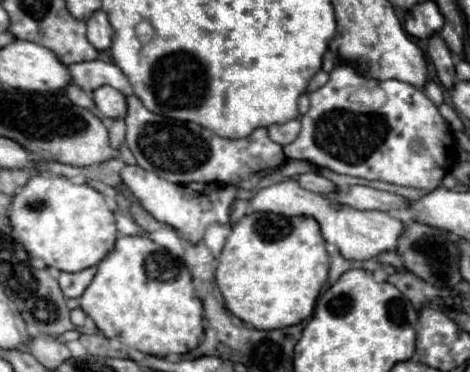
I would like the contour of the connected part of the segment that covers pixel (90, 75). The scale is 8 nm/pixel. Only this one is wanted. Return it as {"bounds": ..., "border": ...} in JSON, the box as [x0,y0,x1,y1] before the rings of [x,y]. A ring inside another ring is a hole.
{"bounds":[70,60,134,96],"border":[[[102,60],[82,62],[82,64],[72,64],[70,70],[74,84],[86,92],[92,92],[100,86],[112,86],[120,90],[124,96],[134,94],[128,78],[122,74],[122,70],[118,70],[114,62],[102,62]]]}

